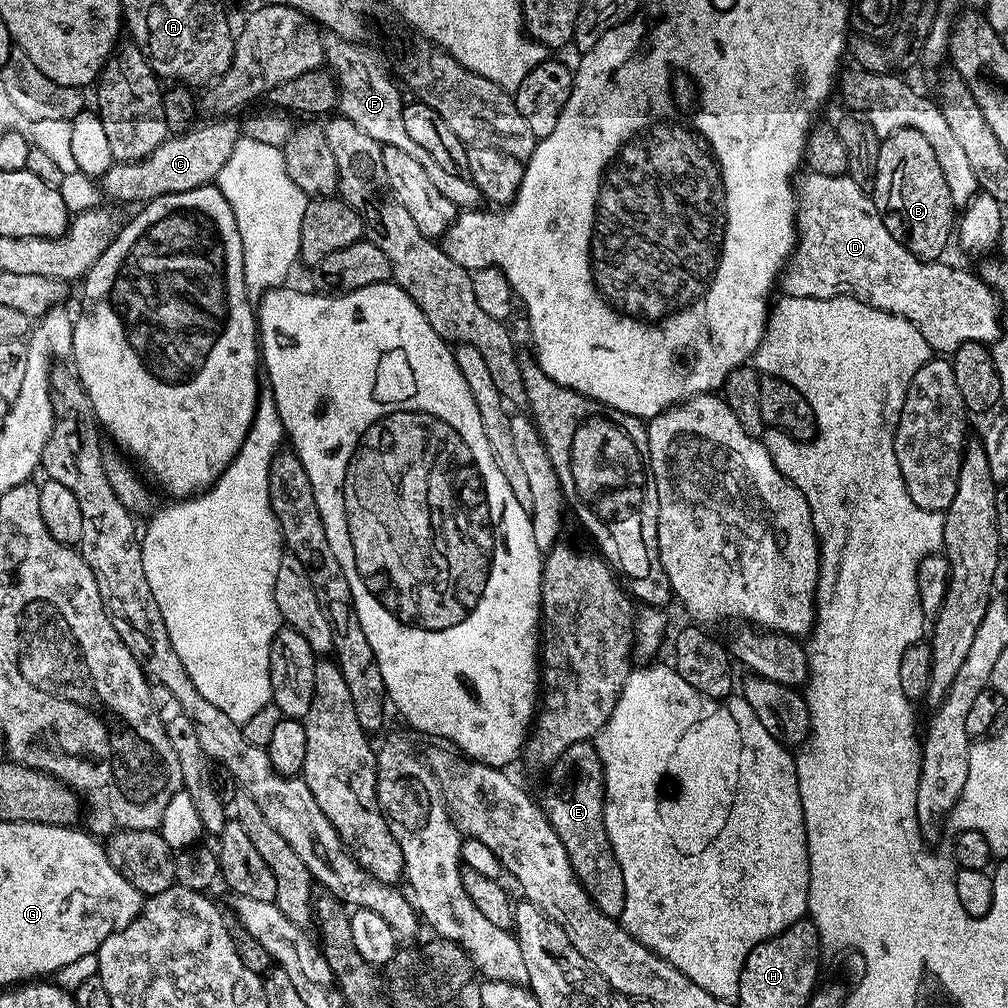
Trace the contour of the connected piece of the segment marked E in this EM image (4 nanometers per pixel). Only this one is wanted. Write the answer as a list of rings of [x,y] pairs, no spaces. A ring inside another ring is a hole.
[[[583,740],[570,746],[551,764],[550,772],[552,772],[552,781],[544,792],[544,800],[542,799],[544,814],[552,823],[558,838],[562,838],[572,869],[575,870],[580,884],[588,891],[588,896],[600,907],[601,912],[613,918],[619,918],[626,902],[626,886],[604,825],[604,767],[596,753],[595,743]]]

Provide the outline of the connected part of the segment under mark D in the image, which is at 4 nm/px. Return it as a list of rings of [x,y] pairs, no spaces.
[[[809,171],[804,175],[795,185],[798,243],[778,281],[779,287],[784,287],[783,295],[823,300],[831,296],[852,296],[915,324],[936,354],[956,352],[962,342],[995,342],[1000,339],[1002,305],[991,286],[975,271],[951,268],[945,262],[919,260],[910,254],[910,250],[906,250],[906,246],[899,244],[894,234],[886,230],[871,195],[846,174],[827,176]]]

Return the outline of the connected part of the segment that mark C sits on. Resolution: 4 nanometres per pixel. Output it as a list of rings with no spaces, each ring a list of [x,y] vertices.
[[[216,118],[213,120],[216,120],[213,124],[204,124],[201,128],[192,126],[187,132],[169,135],[168,139],[162,142],[162,146],[158,146],[158,150],[154,150],[146,158],[114,162],[110,166],[110,170],[106,170],[106,174],[99,177],[98,187],[101,193],[107,199],[109,196],[110,199],[121,200],[124,204],[140,206],[159,196],[178,194],[186,190],[201,188],[204,184],[212,184],[217,174],[222,170],[222,166],[226,164],[226,158],[230,158],[234,146],[242,139],[241,125],[235,124],[232,118]]]

